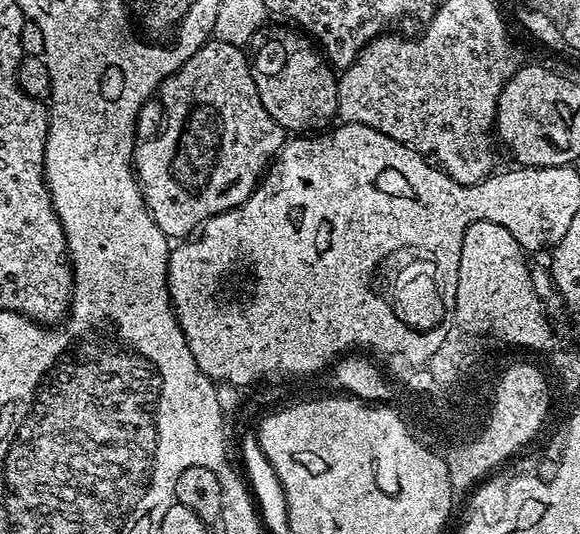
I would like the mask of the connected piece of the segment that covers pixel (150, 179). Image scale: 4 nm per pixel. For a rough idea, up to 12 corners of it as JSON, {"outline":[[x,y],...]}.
{"outline":[[243,47],[162,81],[134,173],[186,240],[252,196],[288,134]]}

